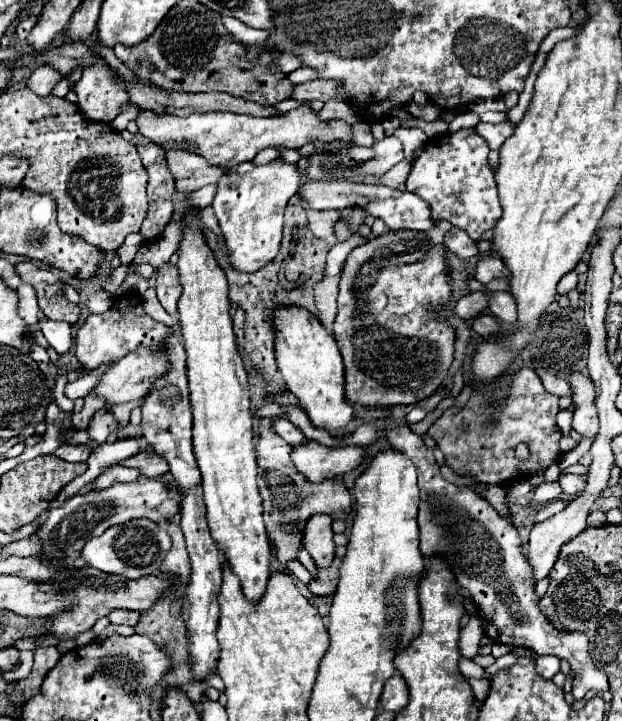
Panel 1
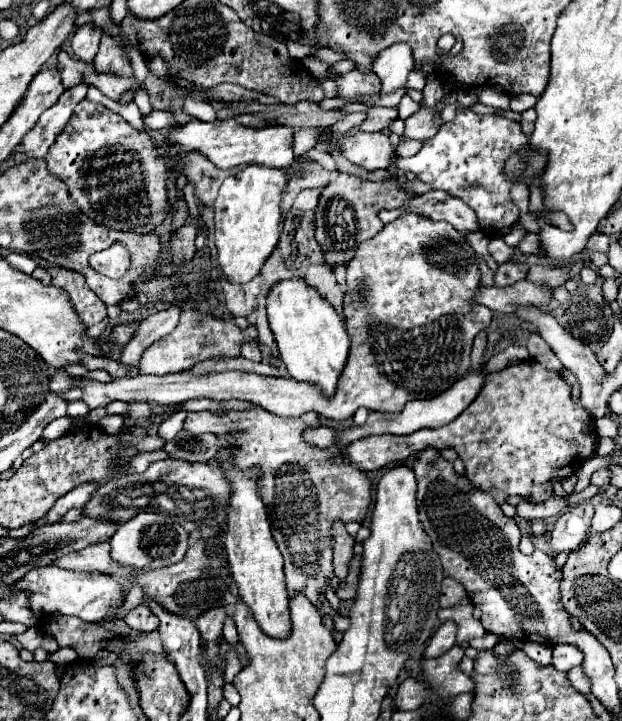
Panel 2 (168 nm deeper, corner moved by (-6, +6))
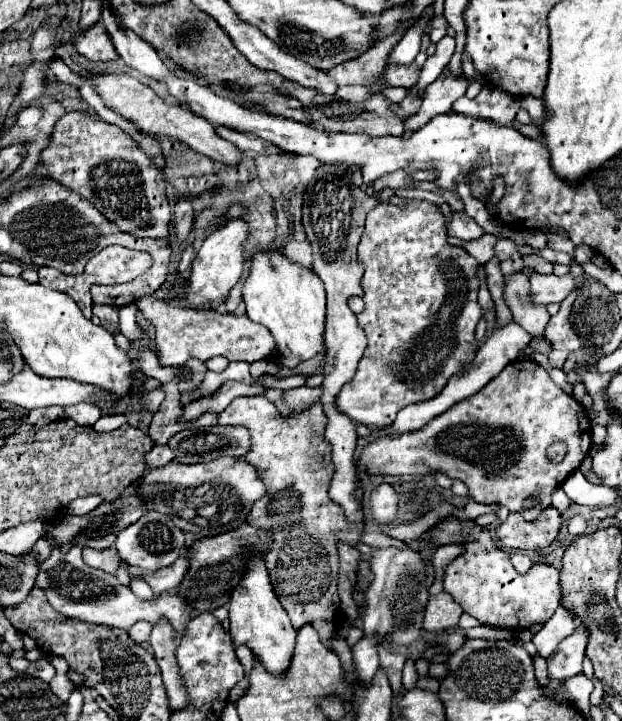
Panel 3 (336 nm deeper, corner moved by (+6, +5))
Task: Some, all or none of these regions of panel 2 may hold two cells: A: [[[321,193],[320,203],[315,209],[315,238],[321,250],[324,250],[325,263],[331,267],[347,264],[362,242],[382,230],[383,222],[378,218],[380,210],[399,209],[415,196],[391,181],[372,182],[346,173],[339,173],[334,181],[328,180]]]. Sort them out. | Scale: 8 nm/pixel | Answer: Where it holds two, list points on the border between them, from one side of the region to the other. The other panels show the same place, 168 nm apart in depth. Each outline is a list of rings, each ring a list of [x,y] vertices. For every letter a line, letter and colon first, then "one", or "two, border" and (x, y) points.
A: one

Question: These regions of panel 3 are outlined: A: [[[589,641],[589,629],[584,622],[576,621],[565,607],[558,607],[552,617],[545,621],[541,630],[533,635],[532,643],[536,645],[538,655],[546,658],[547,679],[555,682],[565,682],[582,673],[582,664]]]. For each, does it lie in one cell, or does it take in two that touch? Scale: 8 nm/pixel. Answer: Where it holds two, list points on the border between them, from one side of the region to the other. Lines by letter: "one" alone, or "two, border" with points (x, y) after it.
A: two, border (577, 621), (573, 630), (546, 658)

